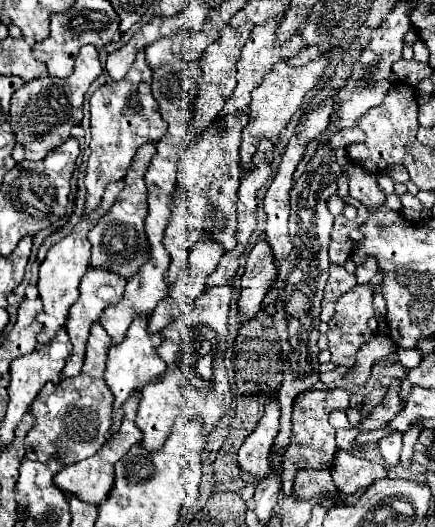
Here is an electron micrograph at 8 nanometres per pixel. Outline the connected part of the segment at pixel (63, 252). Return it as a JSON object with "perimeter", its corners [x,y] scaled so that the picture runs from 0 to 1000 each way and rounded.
{"perimeter":[[[264,345],[251,349],[241,357],[237,380],[228,387],[228,395],[200,402],[182,425],[168,433],[168,440],[159,448],[149,448],[140,459],[131,459],[113,478],[108,490],[99,493],[99,501],[90,505],[90,535],[85,535],[85,550],[90,550],[90,565],[99,573],[99,592],[85,596],[85,611],[94,611],[103,622],[94,626],[85,653],[108,653],[117,641],[126,641],[126,634],[149,619],[154,603],[159,603],[159,584],[168,581],[168,573],[182,565],[182,535],[191,528],[191,520],[205,509],[205,490],[209,490],[209,463],[200,455],[205,436],[228,421],[228,414],[237,406],[246,406],[246,398],[260,391],[269,368],[283,361],[283,345]]]}

